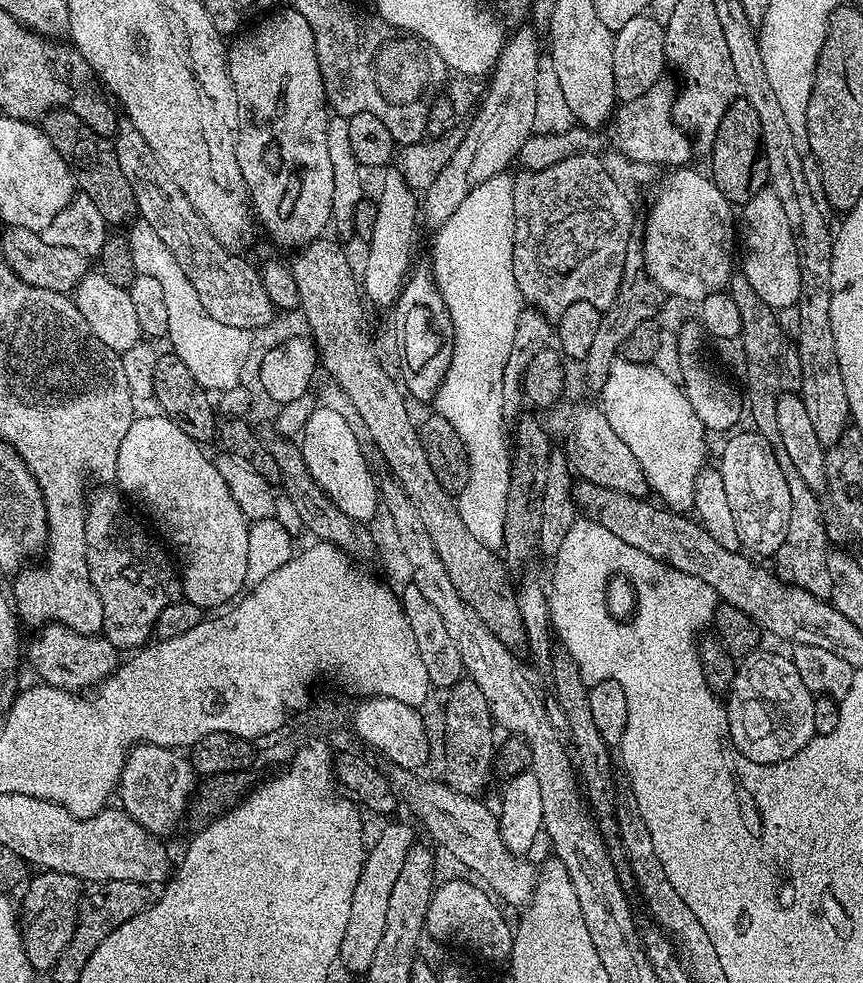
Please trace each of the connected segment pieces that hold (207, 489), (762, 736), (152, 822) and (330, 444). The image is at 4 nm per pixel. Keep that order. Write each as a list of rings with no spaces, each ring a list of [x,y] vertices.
[[[155,414],[156,416],[137,415],[132,421],[130,430],[126,430],[126,438],[122,438],[122,446],[118,446],[118,462],[116,463],[116,471],[114,473],[115,483],[118,485],[121,493],[127,494],[129,497],[137,496],[154,515],[160,519],[160,524],[164,527],[164,532],[176,544],[188,544],[188,561],[185,562],[184,568],[182,564],[182,596],[183,599],[194,602],[194,606],[205,610],[220,610],[225,606],[231,605],[245,591],[246,588],[246,542],[248,541],[248,526],[250,521],[244,516],[242,510],[238,508],[238,504],[234,502],[234,497],[230,494],[230,489],[226,486],[226,482],[222,480],[222,476],[216,469],[213,457],[203,452],[201,445],[194,438],[190,438],[190,434],[186,434],[186,430],[182,430],[182,426],[178,426],[169,416],[163,414]]]
[[[757,650],[739,661],[734,682],[726,693],[726,707],[732,741],[742,755],[750,758],[755,764],[777,764],[786,758],[794,758],[794,754],[798,754],[798,750],[802,750],[802,746],[809,744],[812,737],[817,735],[814,726],[816,700],[812,692],[806,690],[791,658],[764,651]]]
[[[138,744],[124,758],[124,769],[120,775],[118,785],[119,807],[138,826],[142,826],[153,836],[167,837],[167,832],[172,832],[180,824],[180,819],[185,819],[188,805],[198,787],[198,776],[192,767],[192,761],[187,755],[181,754],[177,749],[166,748],[162,744]]]
[[[318,406],[305,424],[298,447],[312,477],[333,504],[352,520],[371,521],[371,516],[376,512],[376,504],[378,508],[378,480],[372,477],[368,469],[368,460],[360,449],[360,440],[351,422],[332,408]]]

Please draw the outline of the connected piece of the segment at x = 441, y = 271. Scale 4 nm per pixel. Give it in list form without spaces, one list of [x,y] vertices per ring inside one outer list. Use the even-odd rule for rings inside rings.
[[[508,172],[494,174],[494,178],[486,178],[450,214],[445,224],[439,225],[436,245],[432,248],[432,273],[436,279],[438,290],[450,310],[450,318],[454,324],[460,320],[480,320],[480,324],[504,324],[504,316],[512,320],[512,316],[519,316],[522,309],[520,291],[514,278],[514,179]]]

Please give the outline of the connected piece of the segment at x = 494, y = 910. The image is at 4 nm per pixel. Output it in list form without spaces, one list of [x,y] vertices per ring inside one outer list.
[[[448,880],[445,884],[443,881],[432,889],[424,919],[427,935],[436,940],[449,940],[452,944],[469,944],[484,956],[497,956],[507,961],[512,954],[513,925],[504,921],[501,905],[491,895],[479,883],[468,880]]]

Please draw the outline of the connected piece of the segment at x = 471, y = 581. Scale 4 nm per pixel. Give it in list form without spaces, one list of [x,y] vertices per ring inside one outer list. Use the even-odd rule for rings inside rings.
[[[321,238],[305,244],[293,255],[296,257],[290,260],[300,295],[298,308],[300,312],[304,311],[304,320],[309,328],[307,331],[315,343],[319,363],[323,371],[325,368],[336,379],[337,386],[348,395],[348,400],[356,407],[369,438],[376,443],[381,458],[393,472],[389,473],[406,494],[406,498],[410,498],[410,506],[418,510],[422,523],[430,533],[430,539],[434,541],[434,550],[438,550],[438,558],[442,558],[442,566],[446,566],[446,574],[450,574],[450,582],[454,582],[458,594],[462,594],[463,600],[486,623],[487,629],[507,648],[523,649],[526,644],[523,618],[519,613],[518,592],[512,584],[507,563],[497,549],[482,546],[482,542],[478,542],[478,538],[470,534],[456,505],[457,497],[447,492],[434,475],[430,458],[426,458],[426,446],[422,446],[417,421],[412,421],[412,416],[408,413],[409,401],[397,377],[395,380],[380,365],[380,360],[372,349],[372,340],[368,337],[367,326],[364,325],[366,300],[362,295],[361,281],[357,273],[356,276],[352,273],[352,264],[348,261],[347,254],[328,239]]]

